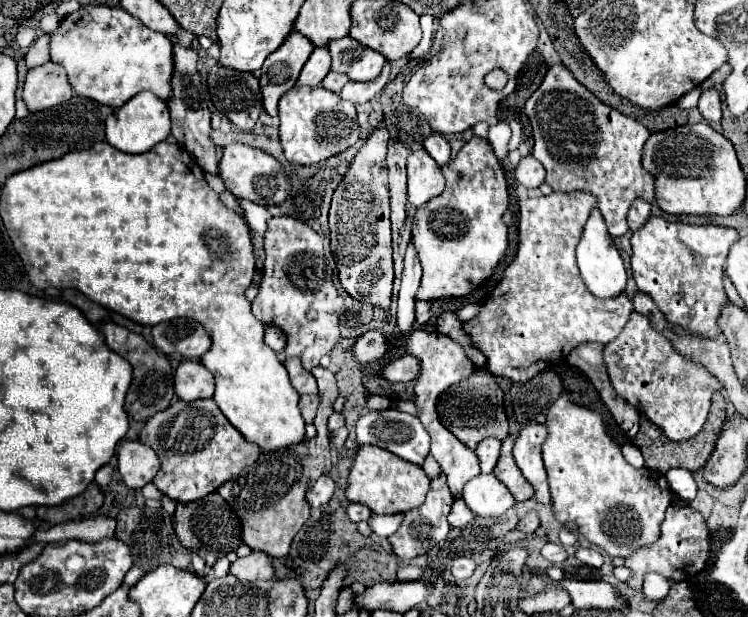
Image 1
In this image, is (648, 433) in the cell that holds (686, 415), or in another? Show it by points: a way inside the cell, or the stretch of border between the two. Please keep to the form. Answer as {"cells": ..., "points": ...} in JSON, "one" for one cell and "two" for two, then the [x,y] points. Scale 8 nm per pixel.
{"cells":"two","points":[[641,415],[646,416],[649,420],[653,421],[653,424],[662,428],[669,440],[677,442]]}

